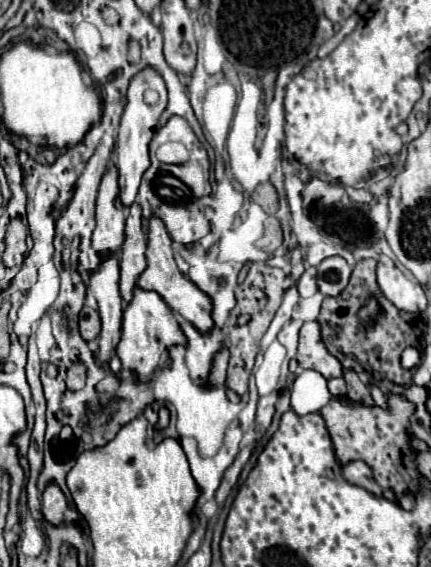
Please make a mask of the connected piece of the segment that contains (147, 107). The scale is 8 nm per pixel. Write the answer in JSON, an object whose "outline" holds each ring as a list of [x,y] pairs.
{"outline":[[[151,66],[137,72],[131,78],[131,84],[127,90],[127,104],[125,104],[125,110],[121,116],[117,146],[115,146],[115,156],[113,156],[115,166],[119,170],[119,188],[121,188],[119,196],[121,196],[123,206],[131,206],[135,202],[141,176],[149,166],[149,142],[155,134],[159,116],[165,110],[165,106],[167,106],[167,88],[165,88],[165,80],[159,76],[159,72]]]}

